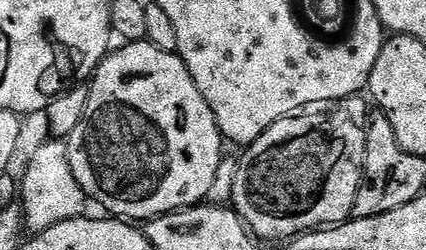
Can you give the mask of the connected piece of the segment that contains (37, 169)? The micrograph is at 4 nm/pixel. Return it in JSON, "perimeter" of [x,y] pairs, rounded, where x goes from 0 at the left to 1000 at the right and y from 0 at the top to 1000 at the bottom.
{"perimeter":[[[115,560],[70,632],[61,684],[47,696],[47,820],[63,924],[96,928],[162,872],[195,868],[192,840],[207,796],[178,704],[169,704],[169,656],[160,640],[160,592],[146,560]]]}

